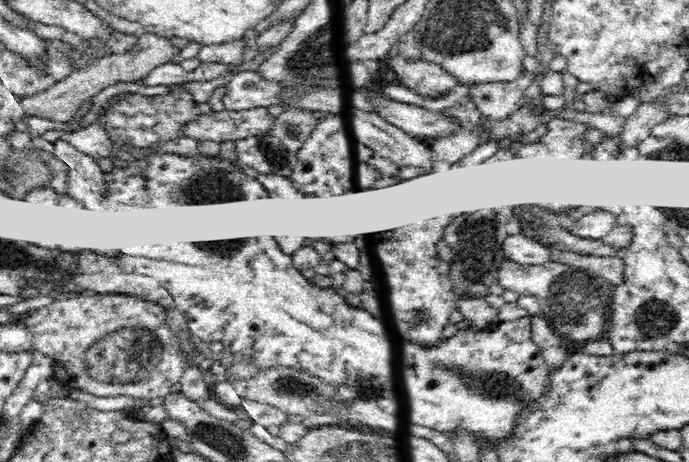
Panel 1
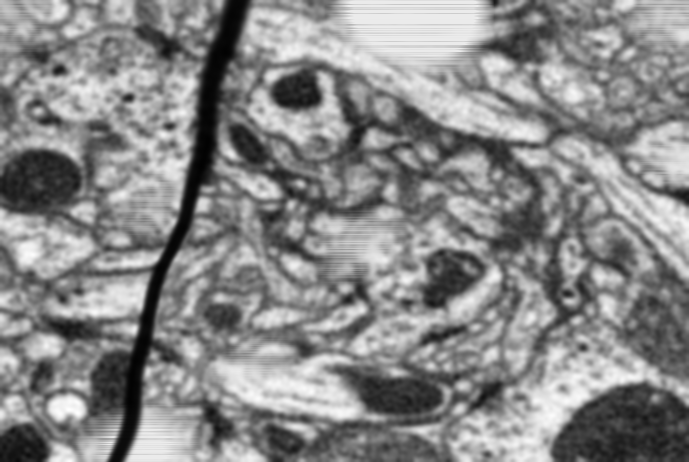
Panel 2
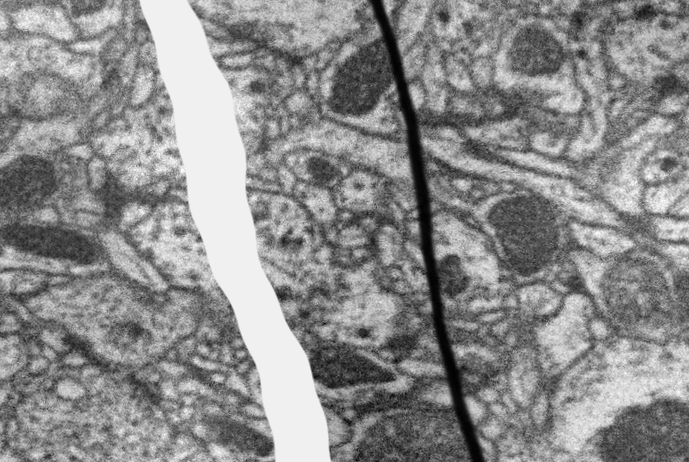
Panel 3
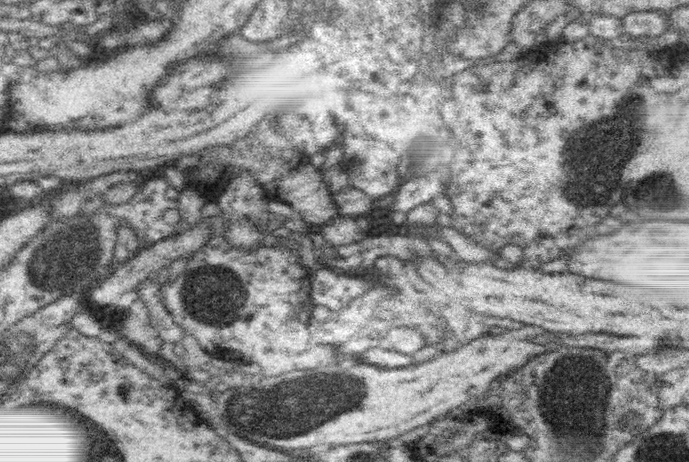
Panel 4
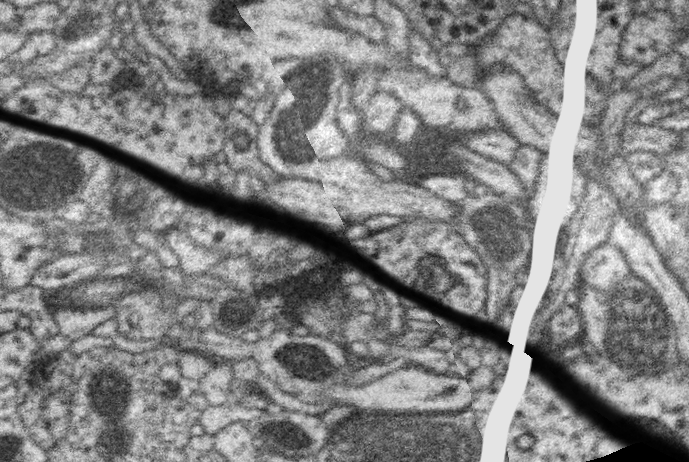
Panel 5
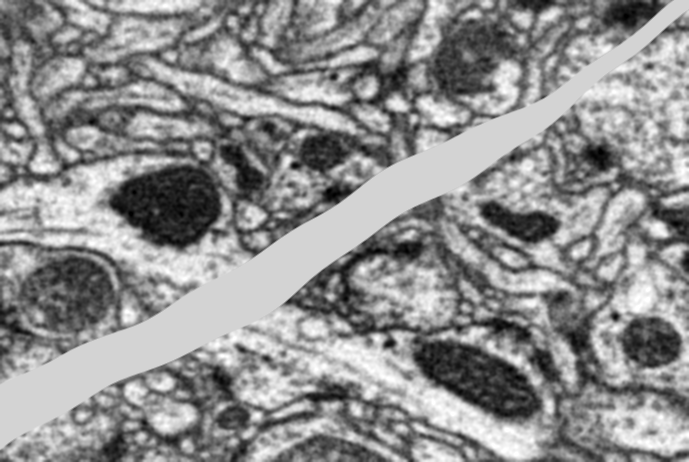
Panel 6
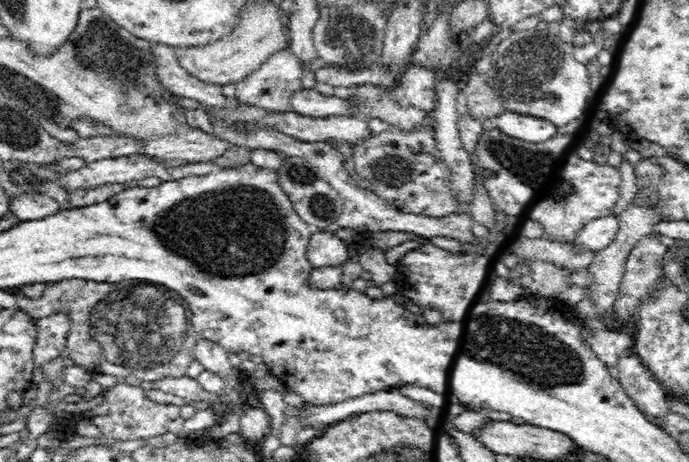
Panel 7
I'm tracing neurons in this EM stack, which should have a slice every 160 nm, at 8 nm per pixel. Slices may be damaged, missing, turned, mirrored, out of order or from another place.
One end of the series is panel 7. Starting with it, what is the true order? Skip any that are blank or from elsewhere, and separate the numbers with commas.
7, 6, 1, 3, 5, 2, 4

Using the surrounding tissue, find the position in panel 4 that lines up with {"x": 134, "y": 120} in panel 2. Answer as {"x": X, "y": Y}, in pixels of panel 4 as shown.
{"x": 567, "y": 131}

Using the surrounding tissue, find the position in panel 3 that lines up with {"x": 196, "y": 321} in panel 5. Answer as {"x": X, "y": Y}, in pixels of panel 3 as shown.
{"x": 177, "y": 335}

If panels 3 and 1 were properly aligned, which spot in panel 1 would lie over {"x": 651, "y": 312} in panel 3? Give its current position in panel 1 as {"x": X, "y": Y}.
{"x": 596, "y": 327}

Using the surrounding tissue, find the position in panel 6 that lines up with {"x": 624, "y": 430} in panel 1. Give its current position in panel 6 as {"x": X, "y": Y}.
{"x": 614, "y": 454}

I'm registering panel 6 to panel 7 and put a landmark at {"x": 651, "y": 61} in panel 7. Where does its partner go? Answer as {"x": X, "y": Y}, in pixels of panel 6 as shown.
{"x": 627, "y": 93}

